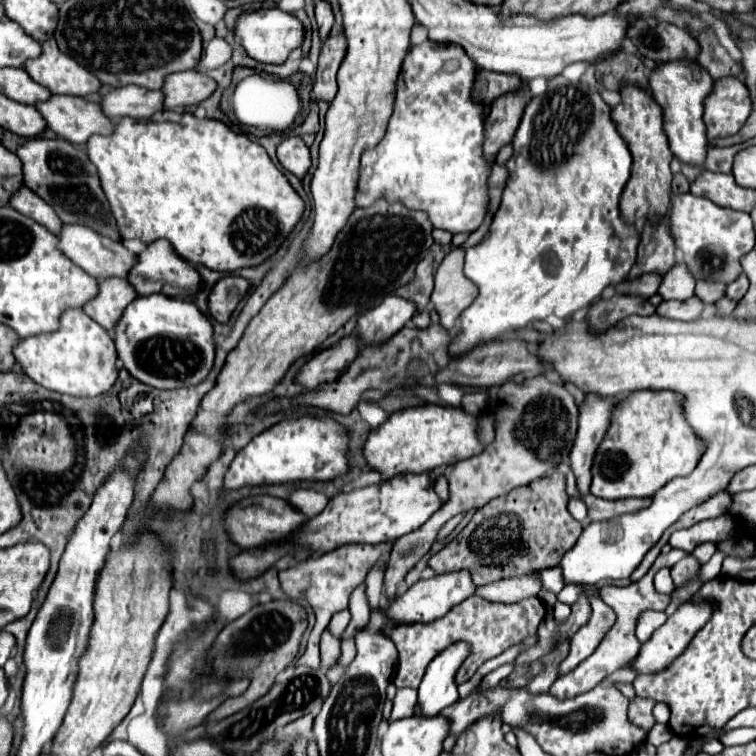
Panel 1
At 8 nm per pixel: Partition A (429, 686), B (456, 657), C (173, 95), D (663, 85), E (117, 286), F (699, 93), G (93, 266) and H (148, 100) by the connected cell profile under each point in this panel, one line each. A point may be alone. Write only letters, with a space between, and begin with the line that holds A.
A B
C
D F
E
G
H

